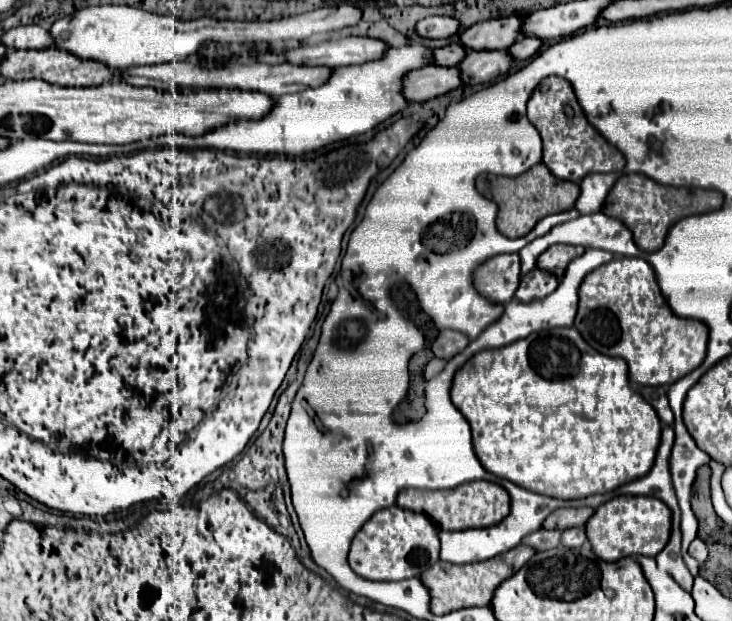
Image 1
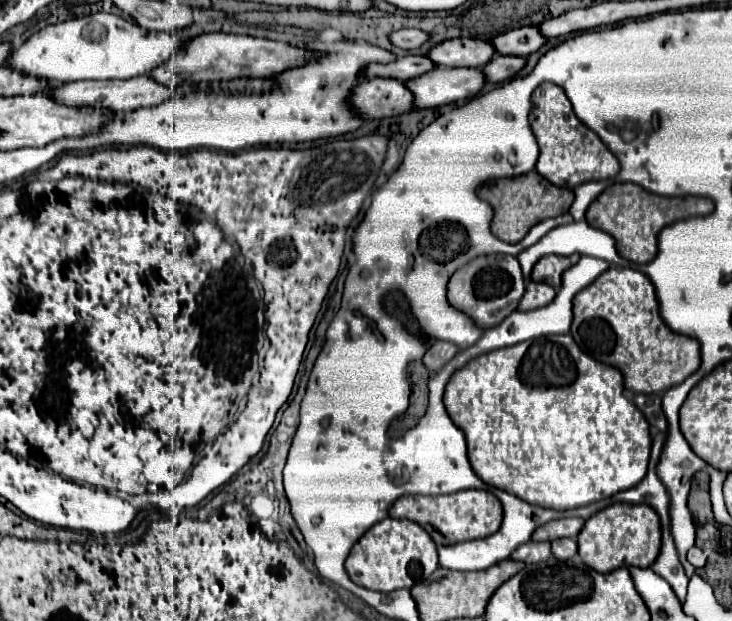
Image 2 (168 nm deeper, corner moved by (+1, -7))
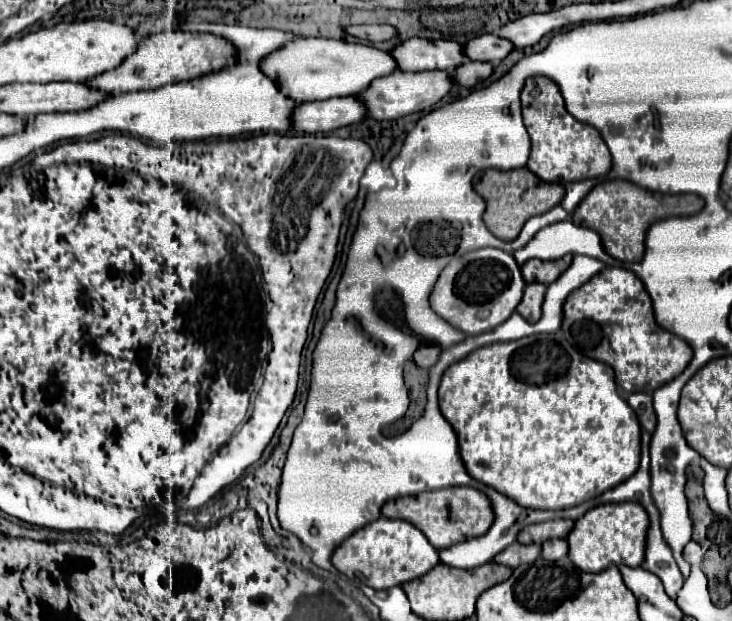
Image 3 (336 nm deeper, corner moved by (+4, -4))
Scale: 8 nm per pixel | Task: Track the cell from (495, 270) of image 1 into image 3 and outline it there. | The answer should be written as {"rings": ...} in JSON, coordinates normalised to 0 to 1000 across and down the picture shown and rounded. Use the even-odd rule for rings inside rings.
{"rings":[[[653,401],[617,417],[604,436],[587,475],[590,498],[617,527],[637,539],[664,536],[689,520],[708,494],[716,469],[716,449],[705,417],[686,401]]]}

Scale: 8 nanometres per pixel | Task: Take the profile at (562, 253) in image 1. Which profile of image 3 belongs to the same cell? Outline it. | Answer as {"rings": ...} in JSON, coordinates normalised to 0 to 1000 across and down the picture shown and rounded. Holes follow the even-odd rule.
{"rings":[[[781,411],[757,417],[757,420],[740,420],[740,417],[724,417],[719,420],[719,427],[713,427],[713,446],[719,456],[743,456],[751,459],[757,456],[768,436],[776,433],[776,427],[781,424]]]}

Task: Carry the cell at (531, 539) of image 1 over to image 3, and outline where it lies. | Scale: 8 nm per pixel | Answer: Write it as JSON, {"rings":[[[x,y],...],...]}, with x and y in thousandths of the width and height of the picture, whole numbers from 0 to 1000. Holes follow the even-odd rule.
{"rings":[[[702,874],[694,884],[689,884],[686,890],[680,890],[675,897],[675,903],[686,907],[686,910],[694,910],[694,913],[708,913],[710,907],[732,903],[732,897],[738,897],[738,890],[740,890],[740,881],[732,878],[732,874],[727,874],[727,878]]]}

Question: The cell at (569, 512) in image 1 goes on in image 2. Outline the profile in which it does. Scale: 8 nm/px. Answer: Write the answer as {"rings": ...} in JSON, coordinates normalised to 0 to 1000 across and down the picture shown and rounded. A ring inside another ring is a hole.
{"rings":[[[766,834],[753,837],[728,857],[728,870],[734,873],[755,873],[761,866],[786,866],[796,850],[796,834]]]}

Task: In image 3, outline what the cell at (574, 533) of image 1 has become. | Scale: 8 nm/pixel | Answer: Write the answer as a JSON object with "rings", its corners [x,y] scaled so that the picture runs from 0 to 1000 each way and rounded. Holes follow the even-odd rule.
{"rings":[[[751,868],[740,874],[740,897],[749,903],[762,903],[776,894],[776,871],[773,868]]]}

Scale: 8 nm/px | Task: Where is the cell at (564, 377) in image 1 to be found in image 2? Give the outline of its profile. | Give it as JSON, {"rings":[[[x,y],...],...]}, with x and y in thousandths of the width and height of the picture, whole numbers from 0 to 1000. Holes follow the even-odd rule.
{"rings":[[[745,541],[734,548],[717,548],[706,557],[673,564],[665,570],[657,570],[638,583],[633,593],[627,593],[611,625],[608,625],[608,657],[624,689],[633,692],[635,709],[638,709],[638,731],[641,744],[649,757],[649,763],[668,783],[676,783],[682,789],[690,789],[701,799],[712,799],[712,805],[723,805],[723,812],[739,812],[742,818],[758,818],[758,821],[777,821],[788,815],[802,815],[807,808],[816,808],[821,802],[837,799],[854,786],[865,786],[865,779],[873,779],[884,760],[884,744],[887,744],[887,725],[889,725],[889,699],[887,699],[887,683],[881,670],[870,660],[865,647],[859,647],[851,638],[851,605],[843,593],[821,586],[810,580],[807,573],[796,570],[786,548],[780,541]]]}

